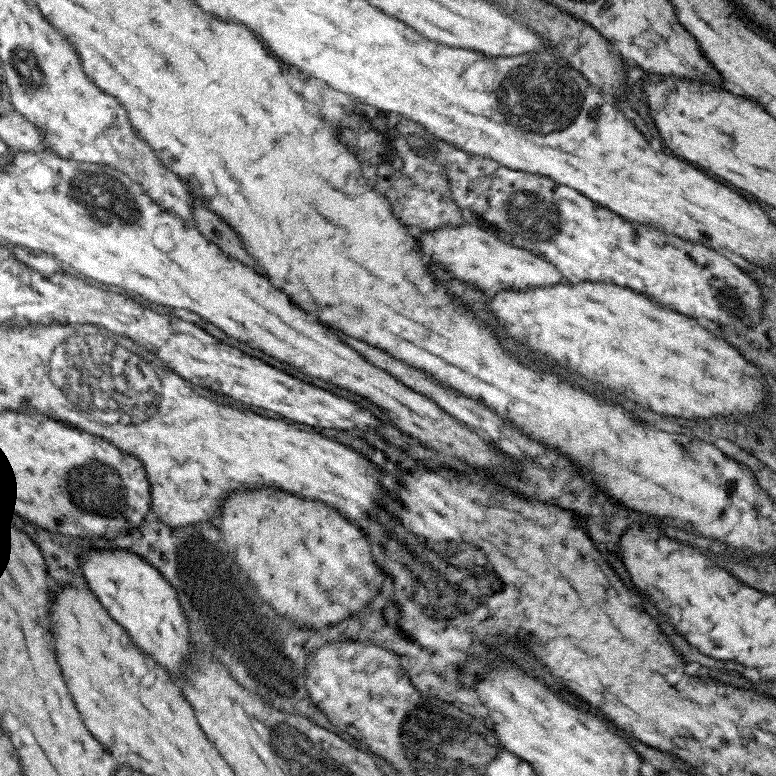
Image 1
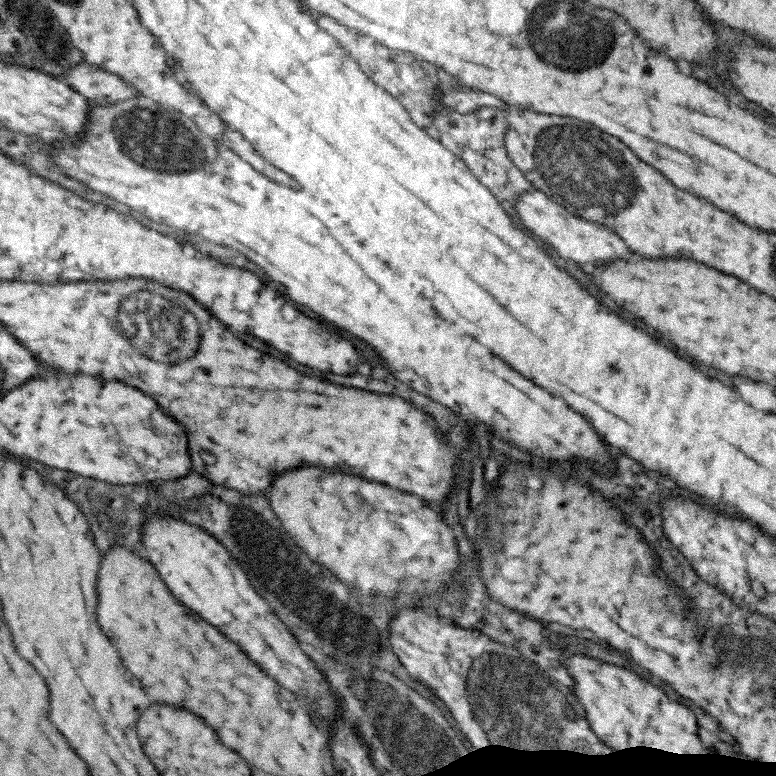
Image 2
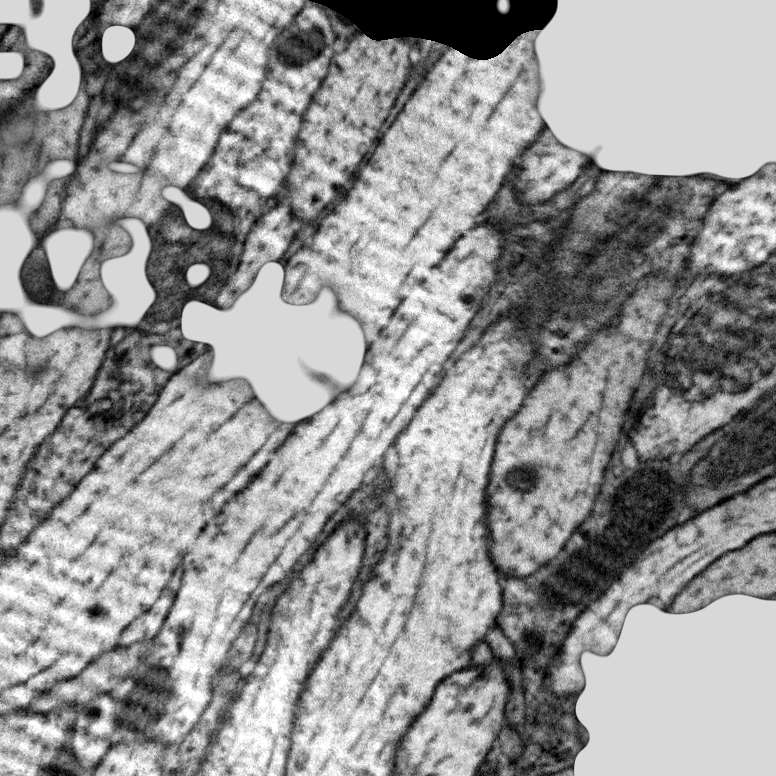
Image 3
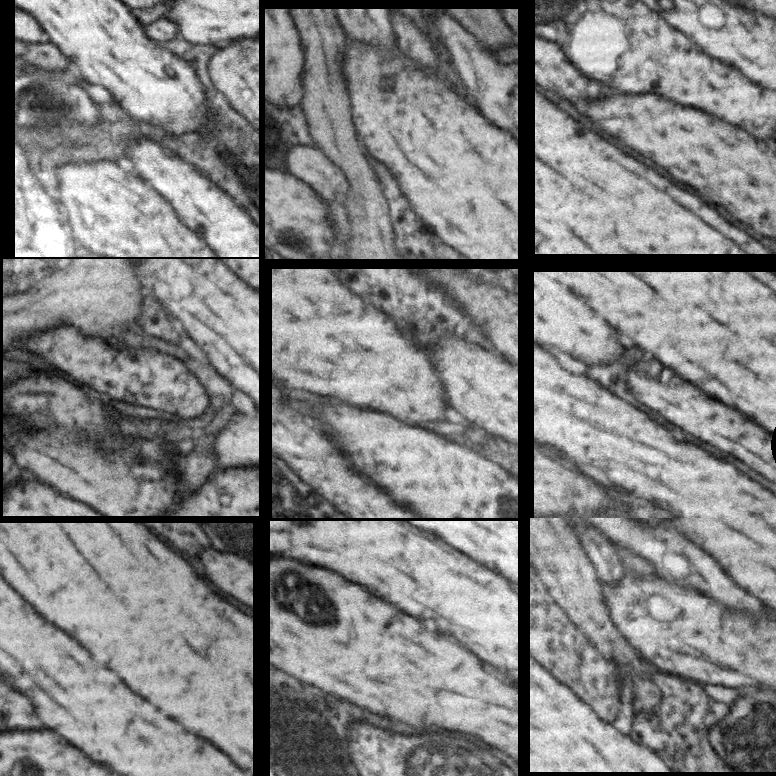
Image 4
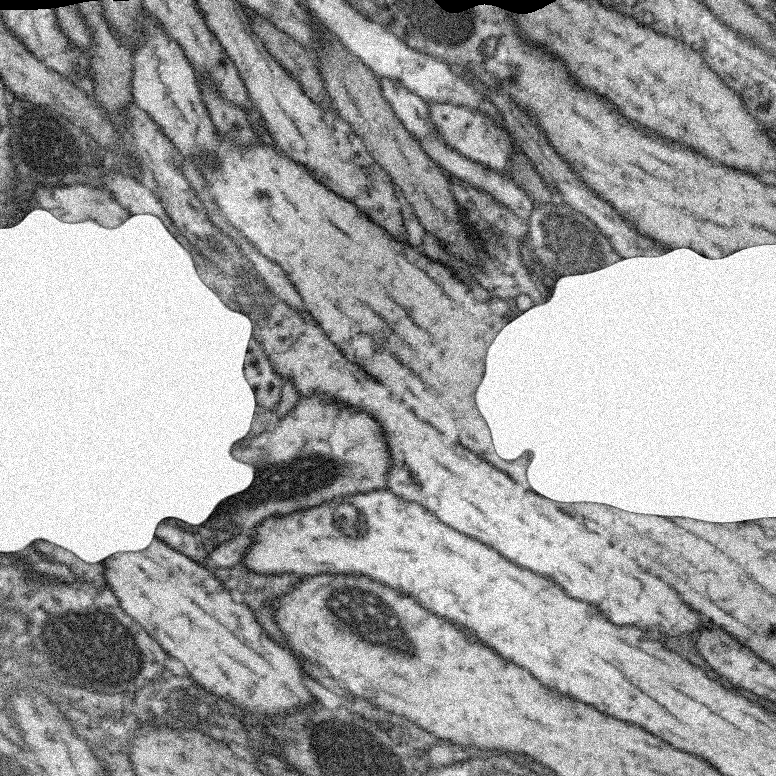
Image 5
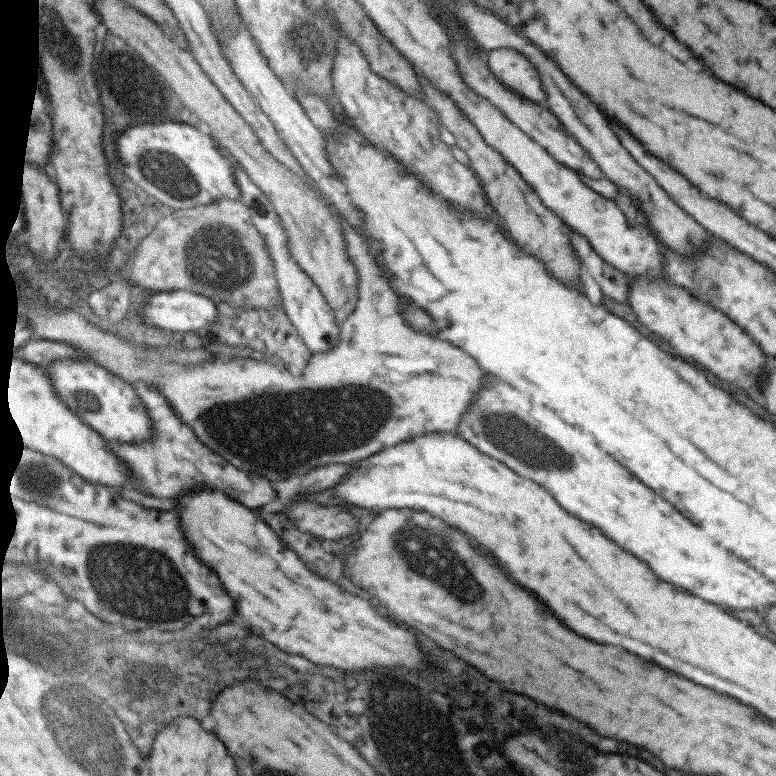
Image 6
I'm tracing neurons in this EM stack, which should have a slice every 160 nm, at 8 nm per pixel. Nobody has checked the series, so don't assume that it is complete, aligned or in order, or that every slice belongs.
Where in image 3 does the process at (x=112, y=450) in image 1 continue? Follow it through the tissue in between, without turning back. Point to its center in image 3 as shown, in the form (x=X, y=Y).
(x=438, y=761)

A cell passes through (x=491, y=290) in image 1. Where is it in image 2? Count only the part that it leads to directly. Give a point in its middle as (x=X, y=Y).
(x=586, y=242)

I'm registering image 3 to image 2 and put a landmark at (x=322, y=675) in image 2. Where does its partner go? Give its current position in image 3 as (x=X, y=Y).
(x=664, y=544)

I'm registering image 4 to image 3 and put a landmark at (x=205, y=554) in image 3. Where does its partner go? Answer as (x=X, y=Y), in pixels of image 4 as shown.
(x=212, y=273)

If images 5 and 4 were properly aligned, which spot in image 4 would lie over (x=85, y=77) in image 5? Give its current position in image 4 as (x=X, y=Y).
(x=295, y=67)

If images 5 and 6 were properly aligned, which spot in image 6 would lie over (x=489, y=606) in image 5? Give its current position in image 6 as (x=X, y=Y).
(x=541, y=548)

